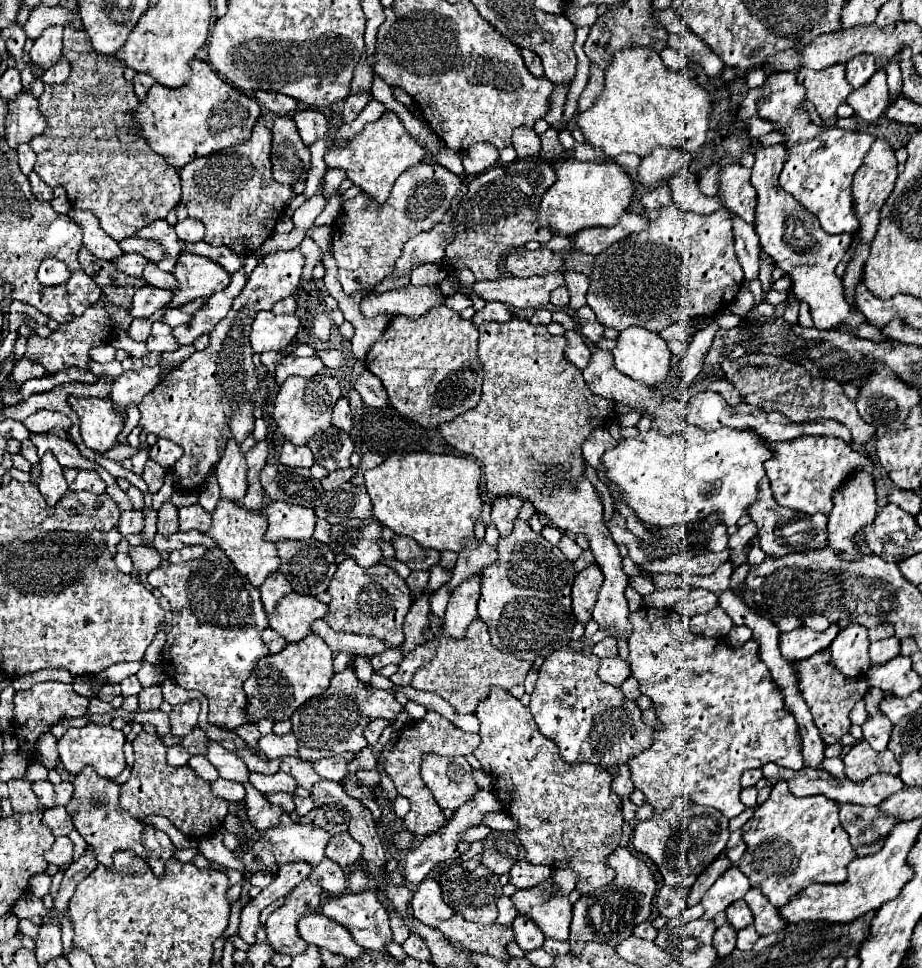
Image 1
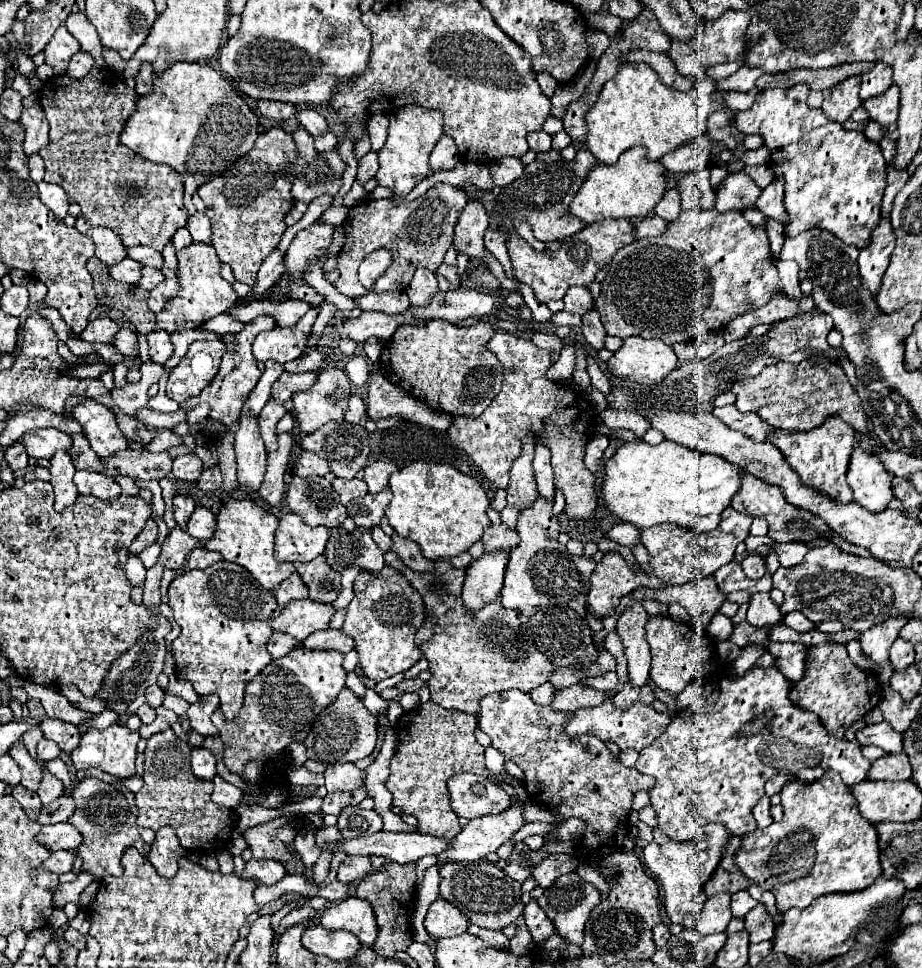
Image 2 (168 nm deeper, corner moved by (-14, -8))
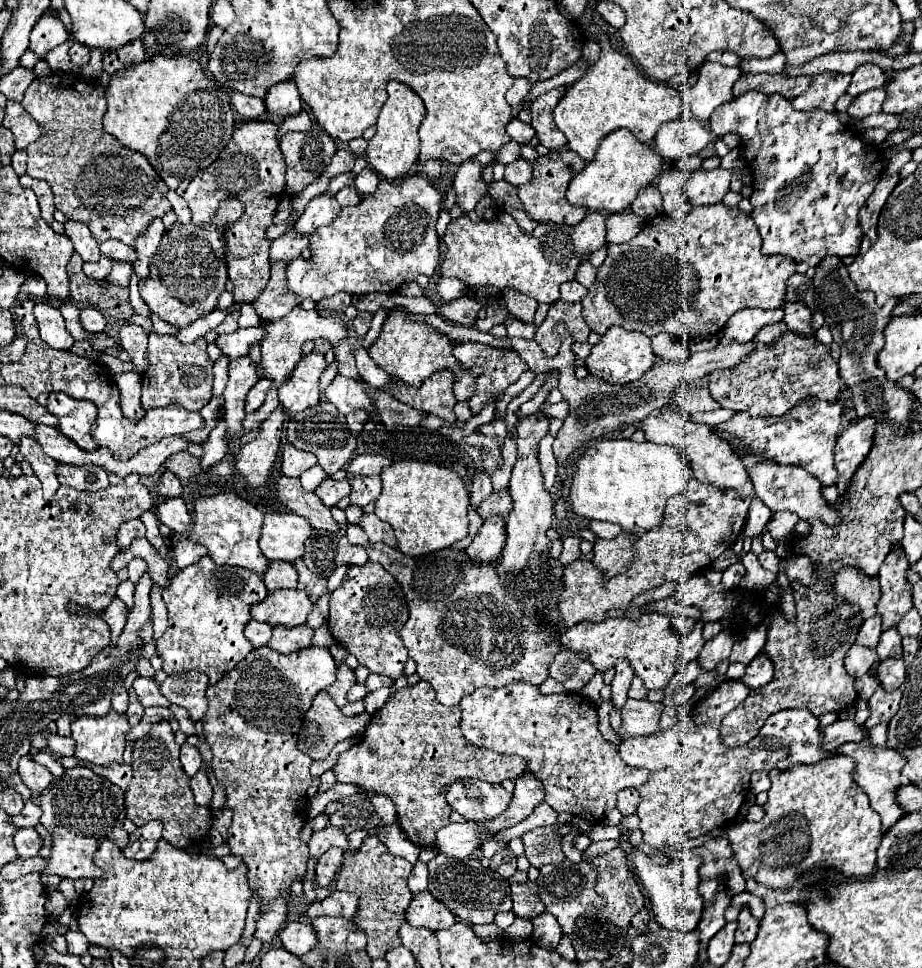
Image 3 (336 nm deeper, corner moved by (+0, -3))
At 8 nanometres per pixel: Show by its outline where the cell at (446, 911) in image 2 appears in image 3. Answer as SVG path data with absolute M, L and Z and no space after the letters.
M429 892L415 894L407 912L407 922L413 928L429 928L433 932L449 928L455 924L455 916L451 910L447 910L439 900L435 900Z

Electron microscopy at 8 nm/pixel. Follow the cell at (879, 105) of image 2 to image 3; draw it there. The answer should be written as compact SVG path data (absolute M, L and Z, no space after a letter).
M885 88L869 90L869 92L865 92L865 94L859 94L859 96L853 100L853 104L849 106L847 114L849 114L851 118L861 120L861 118L865 118L865 116L869 116L869 114L881 112L883 100L885 100Z

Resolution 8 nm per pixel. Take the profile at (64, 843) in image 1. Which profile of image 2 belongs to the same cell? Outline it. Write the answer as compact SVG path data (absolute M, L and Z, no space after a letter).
M53 851L51 857L43 863L43 867L61 875L73 869L73 859L75 859L75 851Z

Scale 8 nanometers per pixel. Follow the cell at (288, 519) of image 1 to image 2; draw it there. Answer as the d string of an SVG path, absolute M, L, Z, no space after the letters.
M287 513L277 527L275 559L279 561L311 561L323 553L327 543L327 529L323 525L311 527L299 515Z

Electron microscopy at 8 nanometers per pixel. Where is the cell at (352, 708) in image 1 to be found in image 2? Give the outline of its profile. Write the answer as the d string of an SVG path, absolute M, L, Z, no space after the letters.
M345 687L339 693L337 701L331 707L323 709L323 713L319 713L319 717L313 721L313 727L305 739L307 759L333 765L333 763L347 763L347 761L355 763L357 759L369 757L377 745L375 729L377 729L377 717L367 711L361 697L357 697L351 689Z

